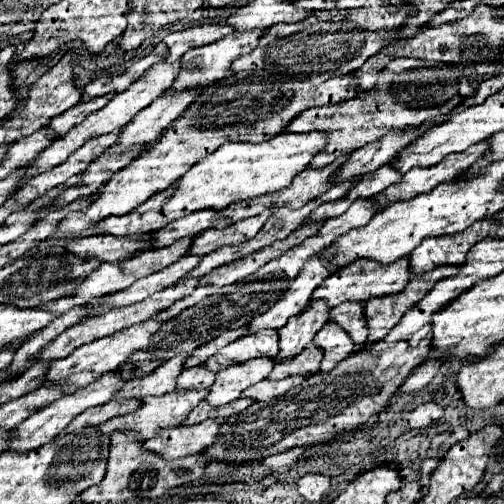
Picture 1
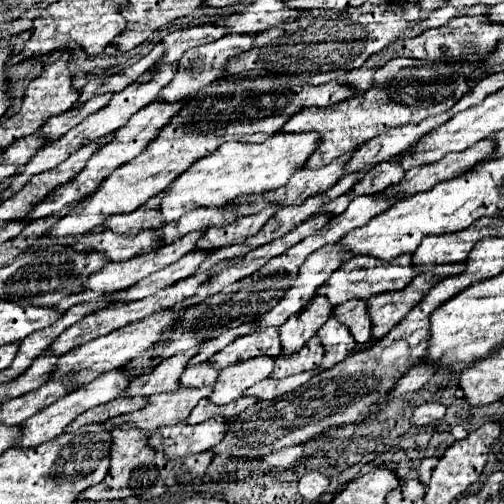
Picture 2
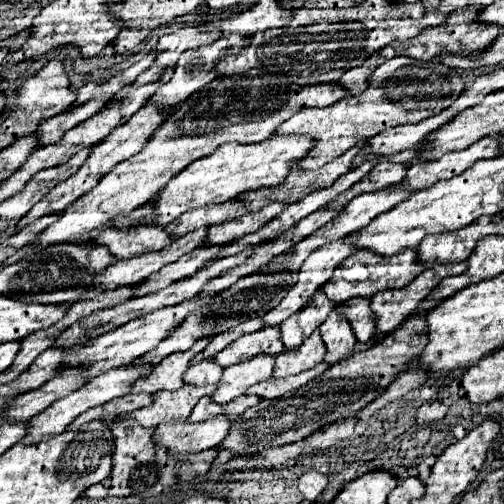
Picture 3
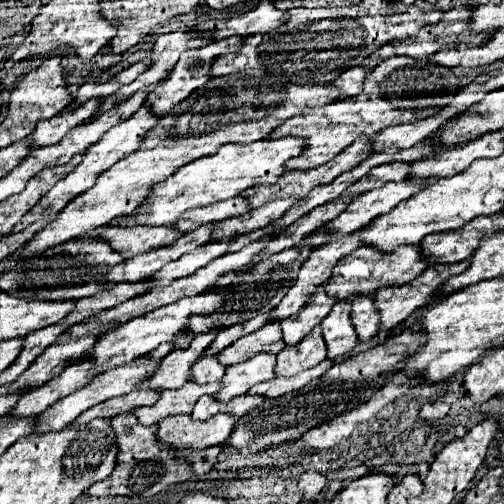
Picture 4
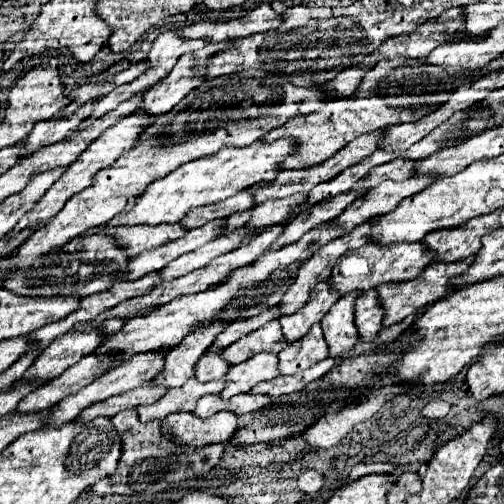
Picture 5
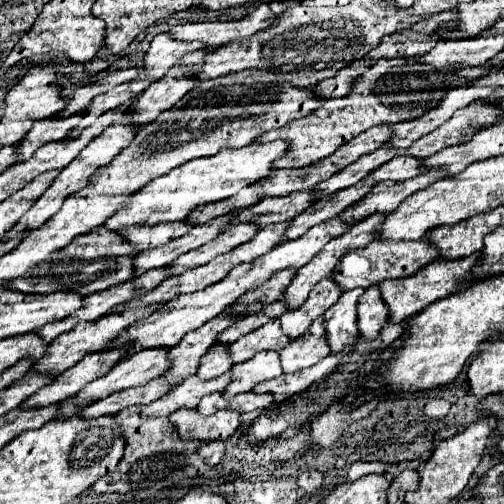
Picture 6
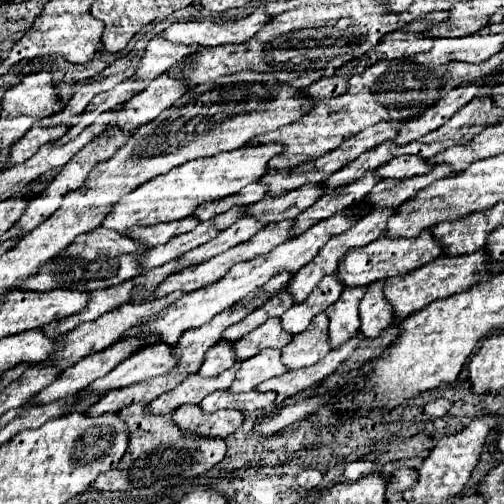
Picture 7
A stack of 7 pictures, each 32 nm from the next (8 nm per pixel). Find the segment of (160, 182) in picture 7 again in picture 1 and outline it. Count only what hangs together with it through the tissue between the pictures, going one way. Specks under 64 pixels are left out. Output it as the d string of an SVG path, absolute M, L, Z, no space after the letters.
M284 132L260 144L244 144L244 142L222 144L212 156L206 156L204 160L194 164L184 174L184 178L178 180L178 190L166 200L162 212L168 220L178 220L188 212L224 210L230 204L278 192L288 184L292 184L292 178L302 170L306 170L312 158L324 148L326 148L324 132L306 132L306 134Z

